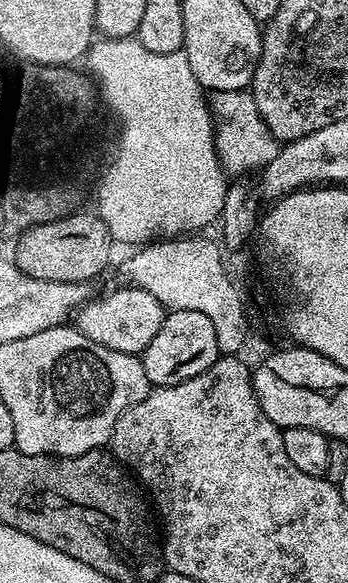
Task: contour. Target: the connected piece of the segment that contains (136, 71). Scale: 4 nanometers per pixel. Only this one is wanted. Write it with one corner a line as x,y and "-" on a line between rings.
100,38
88,49
87,60
88,66
86,68
92,79
95,80
97,88
99,88
99,99
102,101
104,108
108,107
116,115
116,124
120,127
120,133
116,136
116,145
112,148
112,157
109,158
108,165
105,166
104,173
100,176
100,185
96,188
95,211
102,218
102,222
106,222
106,230
110,230
113,241
117,245
144,246
155,241
159,236
176,238
181,234
196,234
201,231
199,228
204,228
207,224
214,222
217,223
224,209
230,180
220,164
219,154
216,152
214,115
210,107
209,97
206,95
205,89
201,88
199,82
194,78
194,70
190,70
190,62
183,50
170,54
154,54
154,50
146,50
146,46
142,46
140,41
135,38
125,38
123,40

